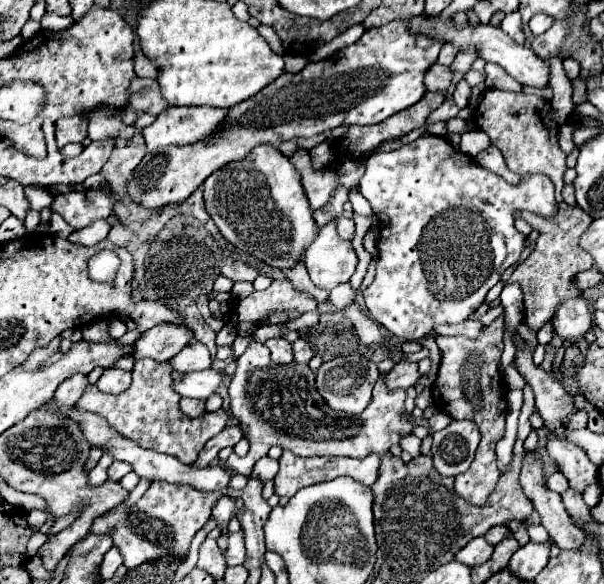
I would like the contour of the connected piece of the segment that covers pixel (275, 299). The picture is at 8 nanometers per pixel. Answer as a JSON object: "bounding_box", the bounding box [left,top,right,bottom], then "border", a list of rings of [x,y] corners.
{"bounding_box":[234,279,316,323],"border":[[[276,279],[264,291],[254,291],[250,297],[234,303],[240,323],[258,323],[272,311],[314,311],[316,299],[308,293],[296,291],[288,279]]]}

